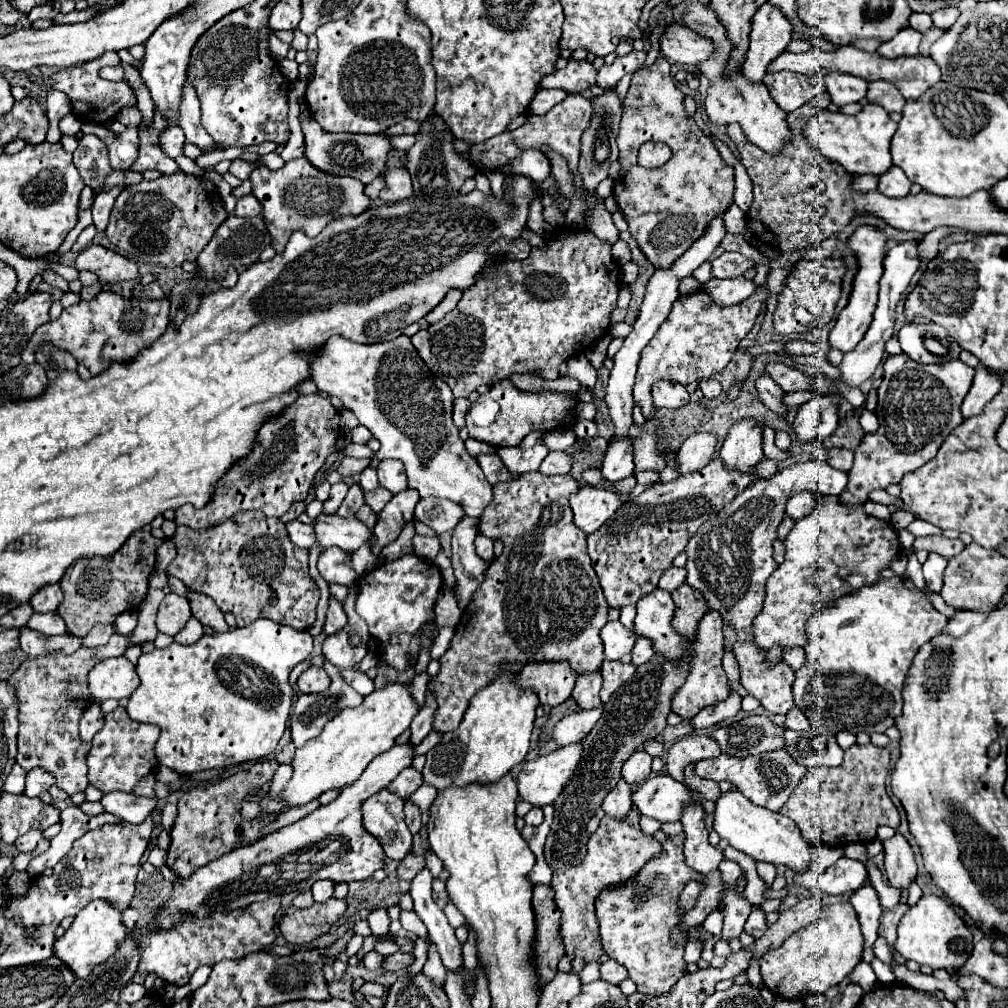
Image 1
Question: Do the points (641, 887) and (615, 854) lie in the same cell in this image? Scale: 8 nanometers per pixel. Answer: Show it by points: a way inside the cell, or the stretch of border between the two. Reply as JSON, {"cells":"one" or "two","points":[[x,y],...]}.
{"cells":"two","points":[[608,889],[618,888],[622,884],[630,883],[635,877],[638,877],[638,874],[642,872],[645,865],[655,860]]}

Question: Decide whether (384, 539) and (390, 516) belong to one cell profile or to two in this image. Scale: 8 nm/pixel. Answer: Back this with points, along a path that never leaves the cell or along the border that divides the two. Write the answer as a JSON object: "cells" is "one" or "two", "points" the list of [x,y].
{"cells":"one","points":[[387,528]]}

